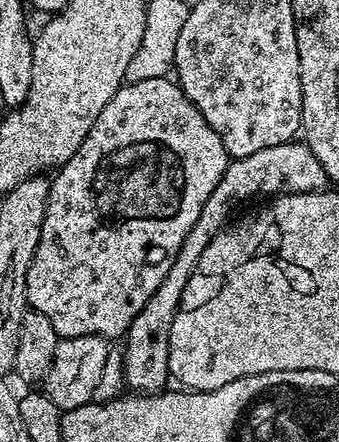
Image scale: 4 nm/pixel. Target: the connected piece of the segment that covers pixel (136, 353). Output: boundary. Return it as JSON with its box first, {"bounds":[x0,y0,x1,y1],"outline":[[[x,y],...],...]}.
{"bounds":[122,215,220,393],"outline":[[[204,215],[204,219],[194,221],[194,229],[186,233],[186,241],[182,241],[180,251],[176,255],[174,265],[170,265],[170,273],[158,285],[158,289],[146,301],[146,305],[134,317],[126,332],[128,344],[122,347],[124,353],[124,381],[133,392],[156,393],[169,382],[168,358],[170,357],[170,325],[174,313],[180,308],[182,293],[186,289],[186,281],[206,245],[220,232],[220,215]]]}

